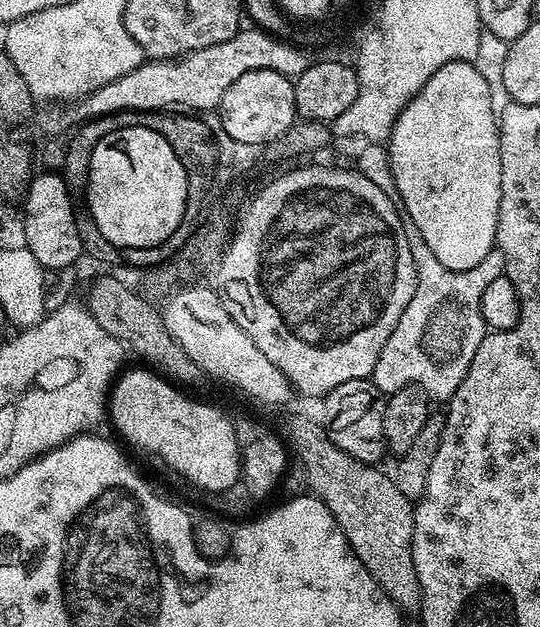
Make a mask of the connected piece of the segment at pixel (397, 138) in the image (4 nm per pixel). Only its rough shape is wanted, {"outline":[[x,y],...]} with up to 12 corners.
{"outline":[[440,66],[388,151],[405,215],[440,266],[496,246],[496,100]]}

